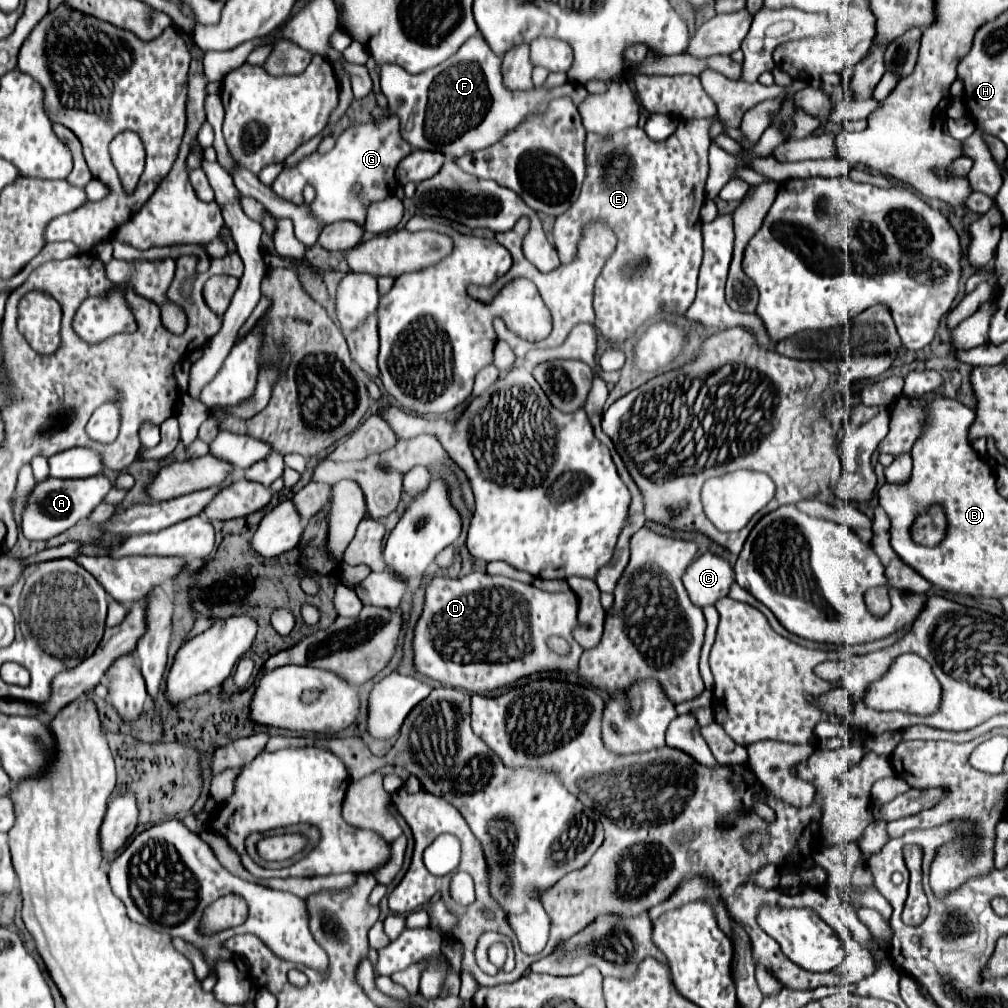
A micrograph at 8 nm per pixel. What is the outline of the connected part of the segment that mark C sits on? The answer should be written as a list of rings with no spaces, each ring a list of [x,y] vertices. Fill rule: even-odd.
[[[707,552],[699,556],[683,574],[683,586],[691,602],[699,608],[715,604],[719,598],[727,596],[735,574],[727,560]]]

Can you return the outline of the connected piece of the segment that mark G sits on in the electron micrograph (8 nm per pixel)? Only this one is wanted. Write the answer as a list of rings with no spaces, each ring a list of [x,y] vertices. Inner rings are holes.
[[[389,114],[387,118],[377,122],[349,126],[337,136],[335,148],[331,152],[327,154],[313,152],[307,158],[303,158],[295,168],[283,170],[277,176],[273,190],[281,198],[301,206],[305,202],[303,186],[311,182],[317,188],[317,198],[311,202],[309,210],[317,220],[321,220],[323,224],[333,224],[337,220],[353,220],[359,222],[359,226],[363,226],[365,204],[375,200],[385,200],[395,194],[397,188],[395,168],[411,150],[413,150],[411,144],[403,140],[403,136],[399,134],[399,118]],[[351,182],[361,182],[363,196],[353,196],[349,192]]]

